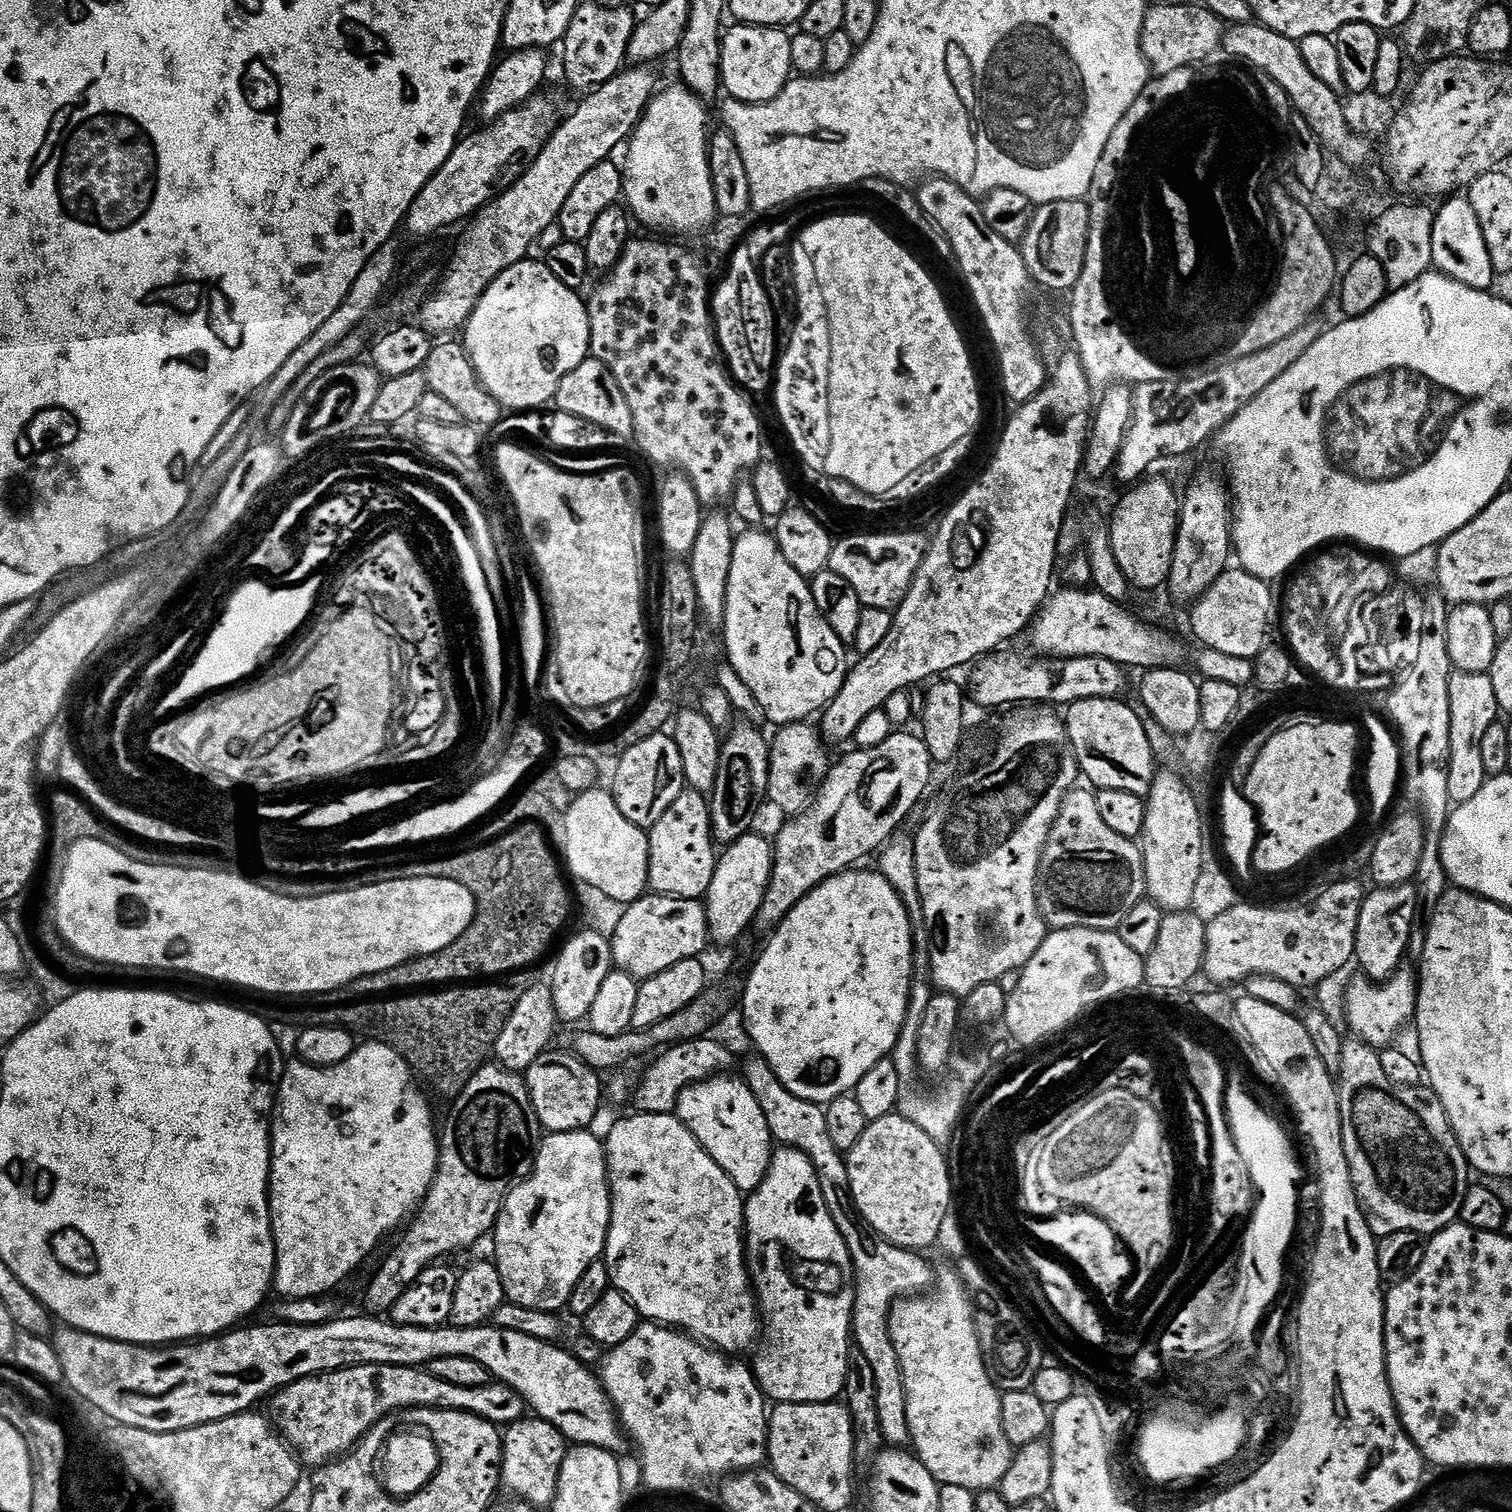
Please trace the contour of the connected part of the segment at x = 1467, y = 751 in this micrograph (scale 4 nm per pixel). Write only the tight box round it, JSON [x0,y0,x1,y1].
[1448,671,1501,805]

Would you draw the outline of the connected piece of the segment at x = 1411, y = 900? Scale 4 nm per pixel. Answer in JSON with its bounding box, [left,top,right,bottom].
[1355,882,1416,982]

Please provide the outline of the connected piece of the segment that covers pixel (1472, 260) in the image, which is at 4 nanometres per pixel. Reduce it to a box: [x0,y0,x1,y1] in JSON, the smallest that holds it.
[1432,195,1494,289]

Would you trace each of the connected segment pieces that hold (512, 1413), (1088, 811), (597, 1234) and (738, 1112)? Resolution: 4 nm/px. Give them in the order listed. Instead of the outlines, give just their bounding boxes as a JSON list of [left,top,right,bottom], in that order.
[[270,1364,526,1466],[1036,787,1145,932],[494,1130,612,1313],[675,1074,774,1194]]

